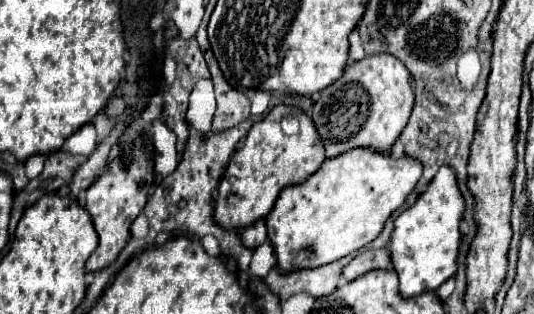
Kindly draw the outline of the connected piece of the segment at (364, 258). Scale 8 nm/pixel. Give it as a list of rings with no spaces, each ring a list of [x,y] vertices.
[[[362,250],[354,256],[354,260],[350,264],[344,266],[342,278],[344,278],[344,282],[350,282],[370,270],[388,270],[388,268],[390,268],[388,250]]]

